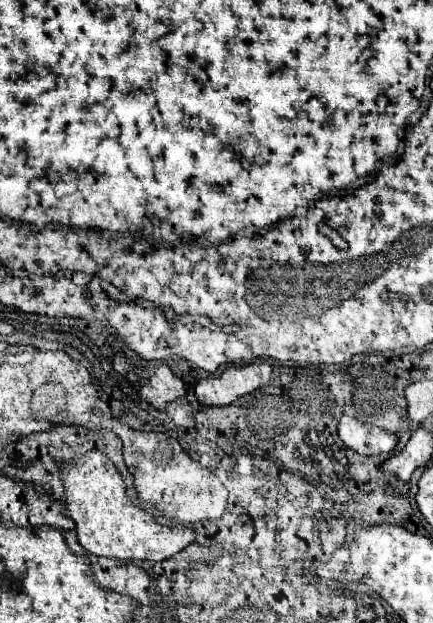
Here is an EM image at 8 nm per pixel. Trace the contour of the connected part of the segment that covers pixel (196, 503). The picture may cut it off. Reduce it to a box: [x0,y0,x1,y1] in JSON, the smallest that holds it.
[108,419,228,525]

